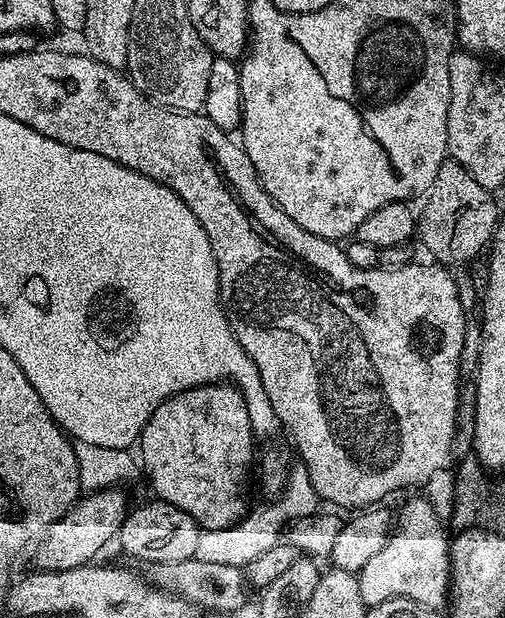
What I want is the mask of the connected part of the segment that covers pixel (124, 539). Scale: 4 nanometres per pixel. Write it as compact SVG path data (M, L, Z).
M157 498L151 499L151 504L142 504L139 508L131 507L126 514L126 521L118 529L117 543L122 543L122 548L130 556L138 560L146 560L150 564L163 564L164 562L184 562L194 559L196 542L200 542L200 525L192 519L187 512L172 506L168 502Z

